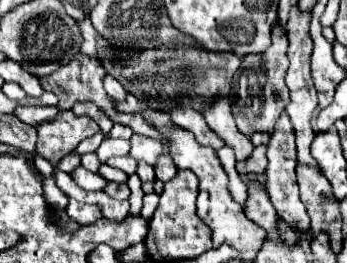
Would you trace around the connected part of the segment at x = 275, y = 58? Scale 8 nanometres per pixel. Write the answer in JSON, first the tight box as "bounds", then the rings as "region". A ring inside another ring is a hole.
{"bounds":[231,23,289,137],"region":[[[279,23],[273,27],[273,43],[265,53],[259,55],[247,55],[241,59],[241,67],[233,75],[231,83],[231,105],[233,105],[233,115],[237,121],[237,127],[243,135],[251,137],[253,133],[269,133],[273,135],[273,127],[277,119],[281,117],[281,111],[289,103],[289,89],[285,85],[285,73],[289,69],[289,59],[287,59],[287,35],[279,27]]]}

